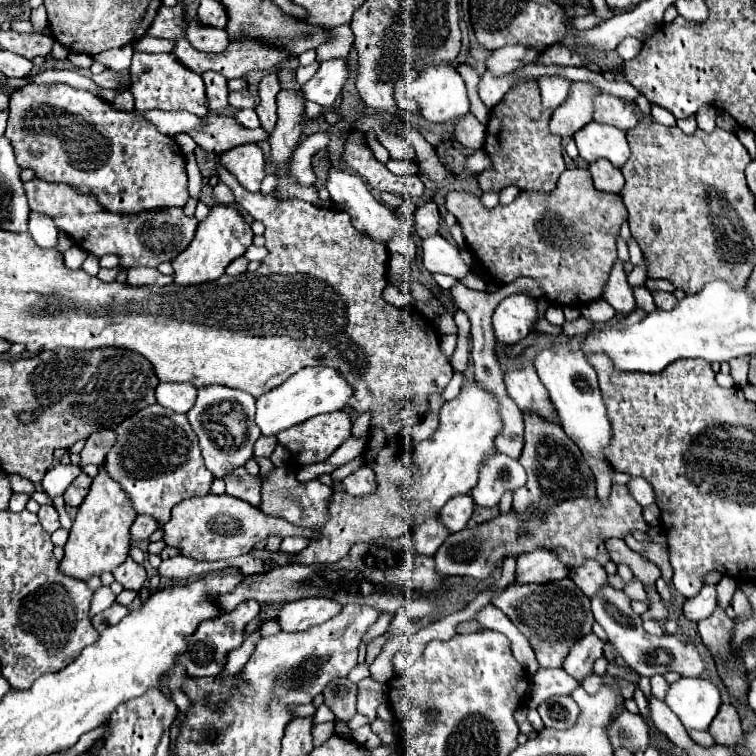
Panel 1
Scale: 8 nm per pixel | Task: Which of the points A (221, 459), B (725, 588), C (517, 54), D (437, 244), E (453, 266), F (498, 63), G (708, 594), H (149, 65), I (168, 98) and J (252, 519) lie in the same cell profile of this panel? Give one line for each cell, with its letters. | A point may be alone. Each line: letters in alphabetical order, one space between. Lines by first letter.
A
B
C F
D E
G
H I
J

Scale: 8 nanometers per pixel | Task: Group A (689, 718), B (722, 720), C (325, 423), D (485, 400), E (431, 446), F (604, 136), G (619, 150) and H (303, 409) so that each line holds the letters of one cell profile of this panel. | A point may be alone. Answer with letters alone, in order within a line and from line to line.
A
B
C
D E
F G
H

